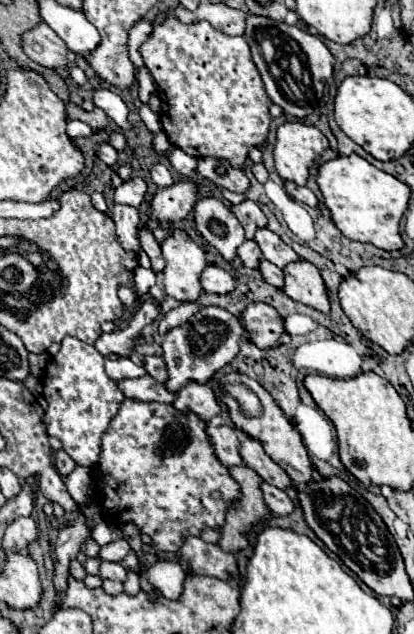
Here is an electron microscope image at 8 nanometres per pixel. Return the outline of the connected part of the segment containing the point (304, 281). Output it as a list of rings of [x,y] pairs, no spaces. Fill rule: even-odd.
[[[299,260],[283,268],[285,272],[285,286],[283,292],[293,298],[295,302],[303,302],[305,306],[311,306],[323,314],[329,312],[329,298],[325,282],[319,274],[319,270],[307,262]]]

